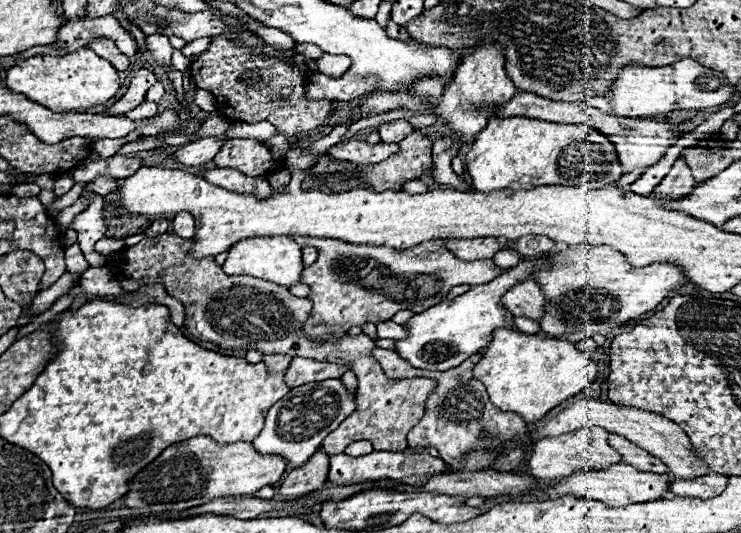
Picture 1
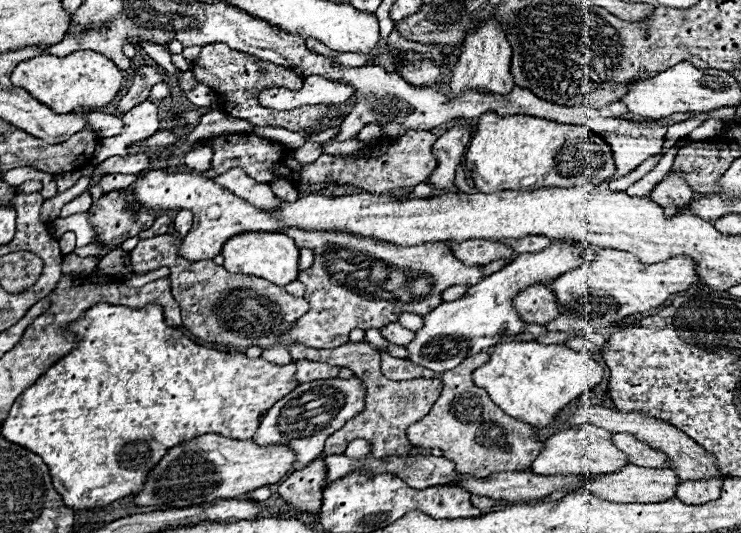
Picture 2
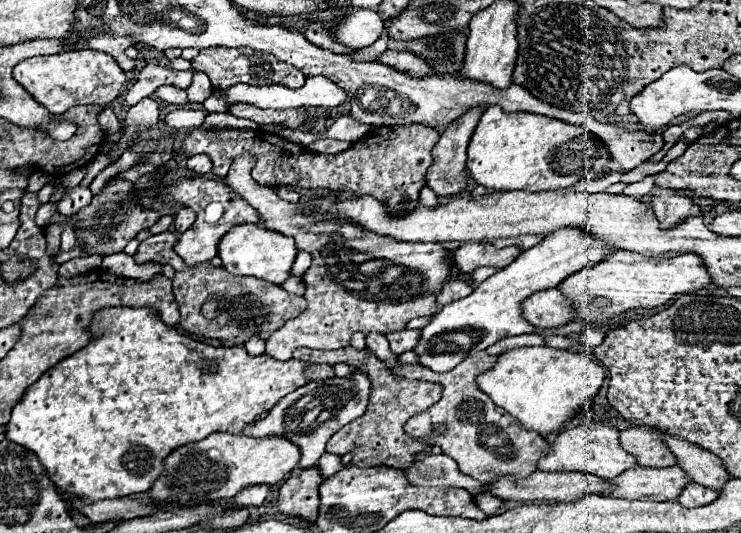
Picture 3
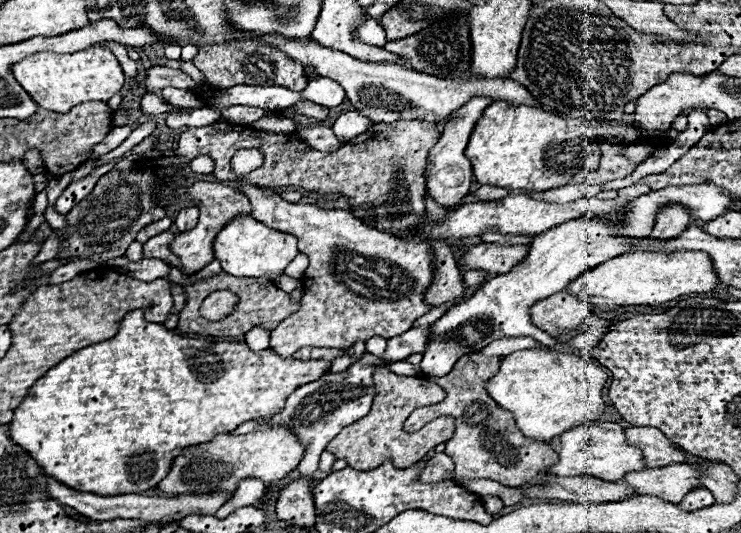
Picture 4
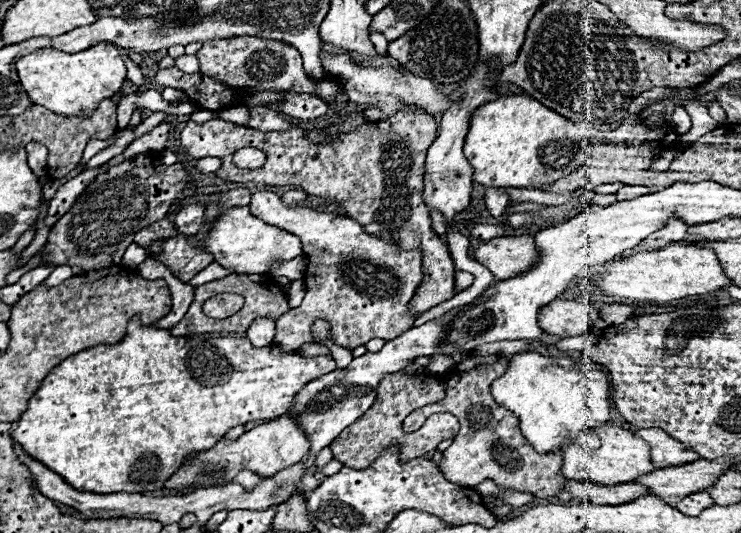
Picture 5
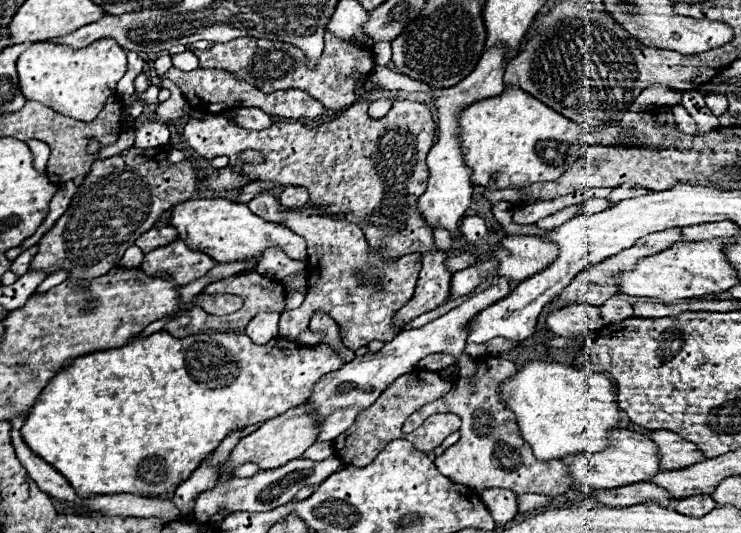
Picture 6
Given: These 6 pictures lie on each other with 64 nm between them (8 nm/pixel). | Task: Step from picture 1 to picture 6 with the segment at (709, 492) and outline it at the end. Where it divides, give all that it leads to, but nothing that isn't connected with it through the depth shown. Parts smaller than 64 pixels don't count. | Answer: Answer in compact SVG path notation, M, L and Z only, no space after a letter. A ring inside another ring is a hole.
M706 494L682 498L676 502L676 512L682 512L686 516L704 516L706 512L710 512L714 508L716 508L716 502Z

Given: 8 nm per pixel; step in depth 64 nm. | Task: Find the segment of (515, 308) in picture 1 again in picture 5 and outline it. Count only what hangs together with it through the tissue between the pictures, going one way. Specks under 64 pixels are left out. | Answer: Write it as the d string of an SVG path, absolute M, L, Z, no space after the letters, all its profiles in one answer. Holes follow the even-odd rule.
M558 296L538 312L538 326L554 336L580 336L588 332L590 324L598 318L598 310L592 304Z

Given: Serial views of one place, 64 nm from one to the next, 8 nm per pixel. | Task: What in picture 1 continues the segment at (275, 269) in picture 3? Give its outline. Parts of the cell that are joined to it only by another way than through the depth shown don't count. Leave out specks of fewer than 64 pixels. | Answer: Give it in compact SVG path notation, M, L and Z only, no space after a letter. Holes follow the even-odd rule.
M266 236L266 238L248 238L242 240L238 244L234 244L228 250L228 258L226 264L222 264L224 272L228 276L254 276L254 278L262 278L268 280L272 284L278 286L296 286L300 284L300 276L304 270L302 264L302 248L288 236Z

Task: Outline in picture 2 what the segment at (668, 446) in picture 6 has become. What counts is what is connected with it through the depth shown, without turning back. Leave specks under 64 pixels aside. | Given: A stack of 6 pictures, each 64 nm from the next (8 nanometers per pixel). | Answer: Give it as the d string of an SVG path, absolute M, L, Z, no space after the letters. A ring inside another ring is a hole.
M620 432L612 436L612 444L628 456L630 464L638 464L640 468L670 468L670 460L662 452L654 452L648 444L634 440L632 434Z

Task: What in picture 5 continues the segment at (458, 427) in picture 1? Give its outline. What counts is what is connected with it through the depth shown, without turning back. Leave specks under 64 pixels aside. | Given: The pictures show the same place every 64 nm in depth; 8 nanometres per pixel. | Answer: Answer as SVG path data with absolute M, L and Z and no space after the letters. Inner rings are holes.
M472 354L460 364L456 364L454 372L444 378L446 398L414 410L404 420L404 430L418 430L432 414L436 412L452 412L460 420L460 430L448 450L444 450L442 474L462 486L476 486L482 480L494 480L502 488L516 488L520 492L536 494L538 498L558 496L564 484L564 476L560 474L562 456L560 454L538 454L532 444L522 436L518 428L518 418L512 412L506 412L500 404L494 402L490 394L492 382L506 372L508 360L502 356L478 356Z

